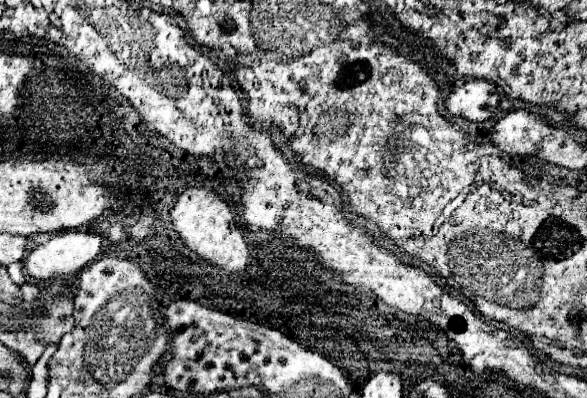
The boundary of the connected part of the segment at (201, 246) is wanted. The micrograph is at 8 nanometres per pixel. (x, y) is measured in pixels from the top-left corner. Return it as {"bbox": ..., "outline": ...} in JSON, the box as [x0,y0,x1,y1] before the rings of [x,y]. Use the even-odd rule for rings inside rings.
{"bbox":[170,188,248,274],"outline":[[[188,188],[170,210],[170,220],[174,224],[178,238],[184,242],[184,246],[196,252],[208,264],[218,266],[230,274],[246,268],[248,242],[242,230],[236,226],[232,208],[216,192],[208,188]]]}

